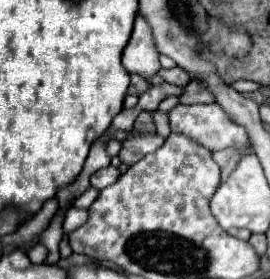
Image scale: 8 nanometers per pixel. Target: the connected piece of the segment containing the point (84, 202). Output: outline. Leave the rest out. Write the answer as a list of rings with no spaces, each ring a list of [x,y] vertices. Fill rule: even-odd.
[[[88,188],[80,198],[76,198],[76,202],[74,202],[74,206],[76,208],[88,208],[96,198],[98,198],[98,194],[100,194],[100,190],[96,190],[96,188]]]

